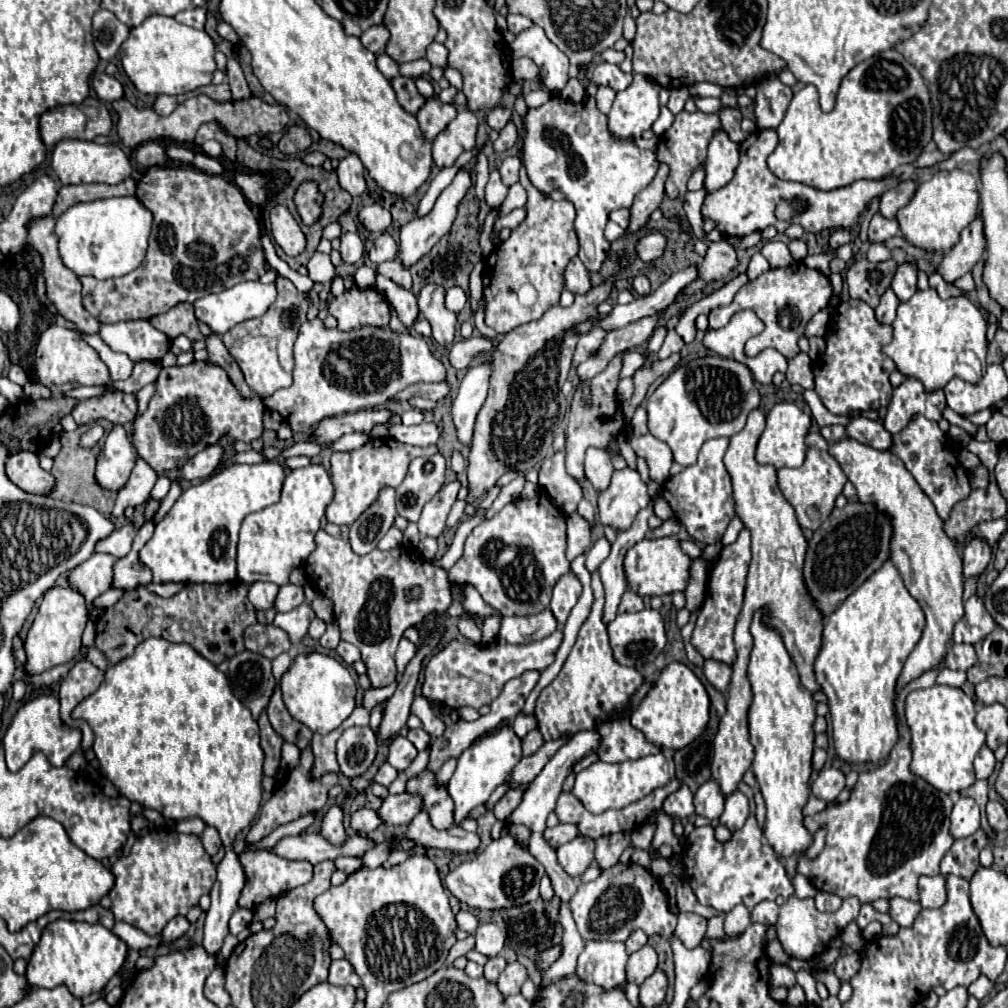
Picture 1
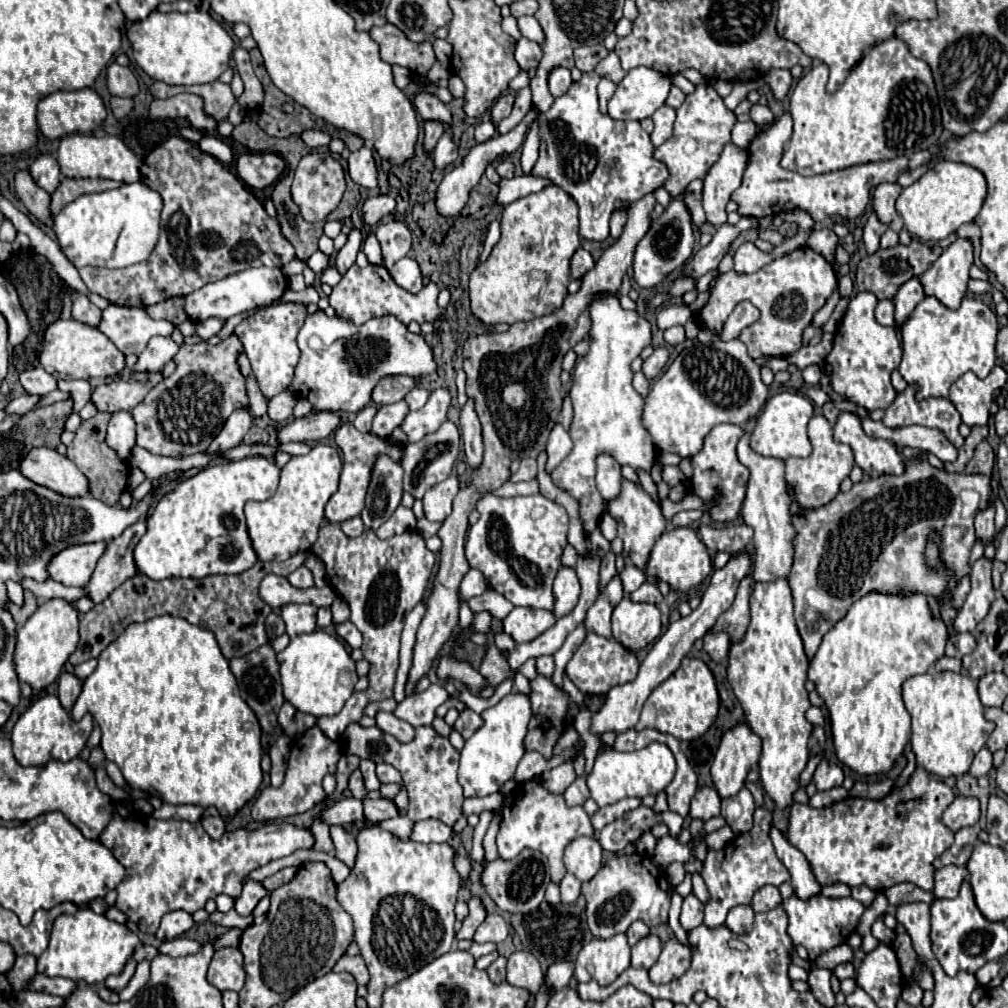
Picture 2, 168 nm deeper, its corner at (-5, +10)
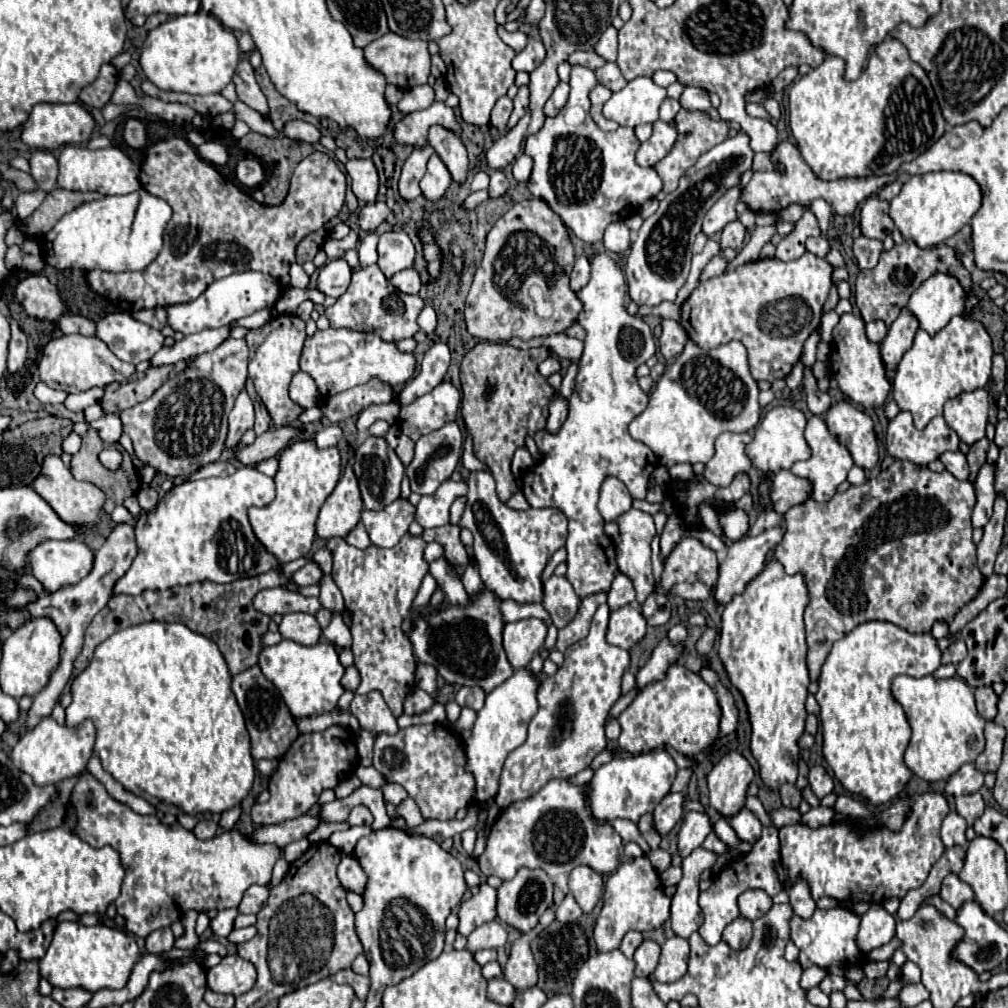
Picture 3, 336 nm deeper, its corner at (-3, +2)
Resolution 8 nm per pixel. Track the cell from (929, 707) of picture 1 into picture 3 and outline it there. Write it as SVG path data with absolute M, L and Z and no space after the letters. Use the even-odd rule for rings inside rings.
M901 675L893 681L893 695L905 709L907 721L913 729L911 743L905 751L905 765L917 777L929 783L945 781L957 773L961 765L973 763L985 749L985 719L979 717L973 689L963 679L935 679L933 675L913 679Z

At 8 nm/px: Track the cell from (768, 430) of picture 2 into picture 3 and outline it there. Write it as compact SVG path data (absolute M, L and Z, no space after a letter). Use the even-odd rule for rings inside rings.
M779 405L779 407L769 409L765 413L765 417L761 419L761 423L755 427L753 441L745 449L753 467L757 467L759 471L777 473L779 469L791 469L791 465L797 461L805 461L811 455L809 445L803 437L805 423L807 423L807 419L803 415L803 411L799 411L793 405Z

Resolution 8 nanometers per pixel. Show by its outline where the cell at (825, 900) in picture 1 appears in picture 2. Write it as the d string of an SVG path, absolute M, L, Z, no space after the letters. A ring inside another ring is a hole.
M835 883L835 885L823 887L823 889L821 889L821 895L831 897L831 899L837 899L837 897L849 897L849 895L851 895L851 891L849 891L849 887L847 887L847 885Z

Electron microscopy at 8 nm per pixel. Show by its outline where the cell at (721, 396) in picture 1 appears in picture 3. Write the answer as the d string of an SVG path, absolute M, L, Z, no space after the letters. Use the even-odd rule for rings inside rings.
M687 341L683 353L675 359L673 367L667 369L653 387L647 409L631 421L629 433L633 439L645 443L665 467L671 467L675 463L693 465L693 463L707 463L713 457L713 443L719 433L723 431L747 433L755 429L759 417L761 417L759 387L749 373L747 349L743 349L739 341L729 341L727 345L721 345L717 349L703 351L693 341Z

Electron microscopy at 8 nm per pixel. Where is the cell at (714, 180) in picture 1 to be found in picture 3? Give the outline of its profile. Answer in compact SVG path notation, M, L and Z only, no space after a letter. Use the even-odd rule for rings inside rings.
M735 185L731 189L727 189L719 201L715 201L715 205L709 209L709 213L703 219L703 233L707 237L719 233L727 223L737 219L735 213L735 205L739 201L739 193L741 193L741 185Z

